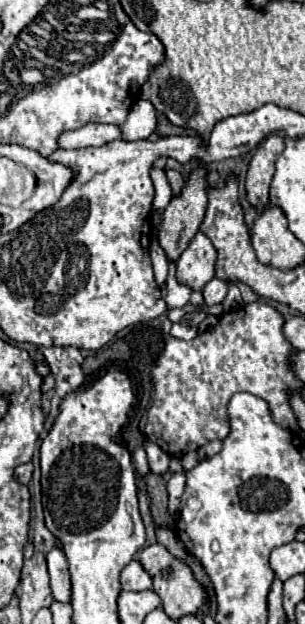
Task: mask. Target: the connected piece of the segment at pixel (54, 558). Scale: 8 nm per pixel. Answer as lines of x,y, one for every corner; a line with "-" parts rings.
54,547
48,555
48,573
54,599
60,603
70,601
70,573
68,573
68,559
60,547

